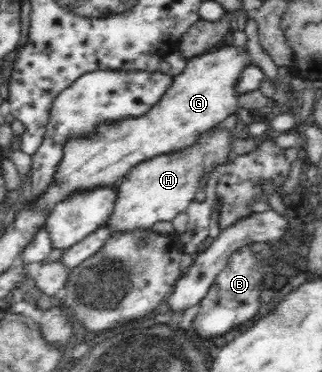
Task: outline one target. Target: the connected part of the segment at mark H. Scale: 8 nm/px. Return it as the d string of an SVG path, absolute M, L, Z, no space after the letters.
M229 131L205 133L195 145L185 147L183 151L169 151L169 154L138 163L118 181L116 203L113 203L112 215L103 226L110 229L112 235L117 235L135 229L149 229L157 221L172 221L175 215L185 212L186 207L194 202L201 175L209 173L213 165L219 165L229 155L229 145Z

